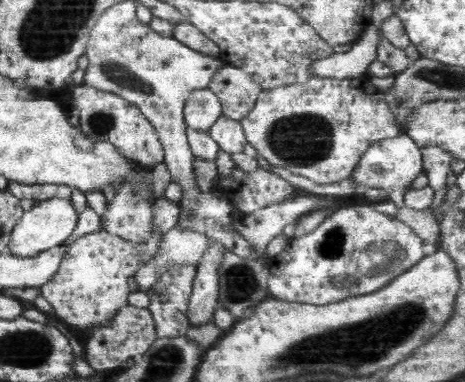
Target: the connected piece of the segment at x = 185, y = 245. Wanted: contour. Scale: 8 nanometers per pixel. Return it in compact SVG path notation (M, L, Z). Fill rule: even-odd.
M171 228L163 234L158 253L148 264L141 264L134 275L139 290L147 291L157 281L158 274L170 265L196 265L208 245L207 236L198 231Z

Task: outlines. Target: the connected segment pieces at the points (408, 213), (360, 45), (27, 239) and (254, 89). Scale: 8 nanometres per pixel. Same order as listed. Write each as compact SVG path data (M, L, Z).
M405 205L398 209L396 217L406 223L424 239L424 256L432 254L440 244L441 230L439 221L434 217L435 210L416 210Z
M368 25L359 38L352 43L352 49L343 54L332 54L328 58L314 61L310 70L318 78L354 78L362 76L371 62L377 60L377 46L380 28Z
M52 198L36 202L31 210L22 214L22 218L14 226L13 234L10 234L8 252L22 258L33 257L48 249L61 247L70 238L78 224L79 214L72 205L70 199Z
M224 63L223 68L214 74L208 87L218 95L222 103L222 114L235 121L248 116L262 92L260 85L249 74L229 63Z

